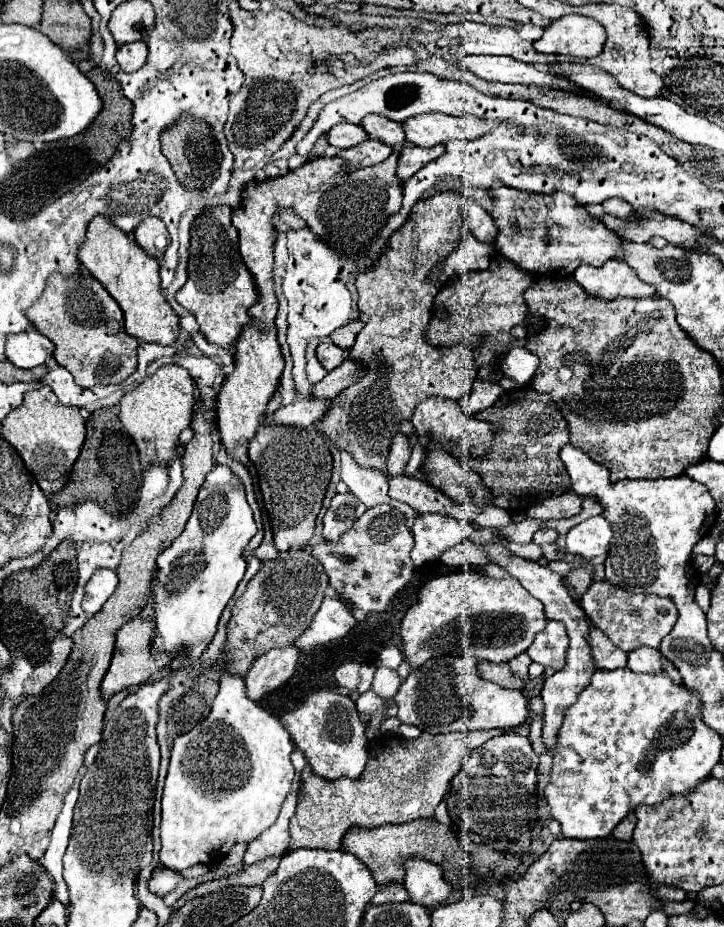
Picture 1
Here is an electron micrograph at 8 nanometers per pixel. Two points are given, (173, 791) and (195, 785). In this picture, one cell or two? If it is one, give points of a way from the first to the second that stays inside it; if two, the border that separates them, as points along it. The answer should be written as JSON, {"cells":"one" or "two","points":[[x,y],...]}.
{"cells":"one","points":[[185,793]]}

